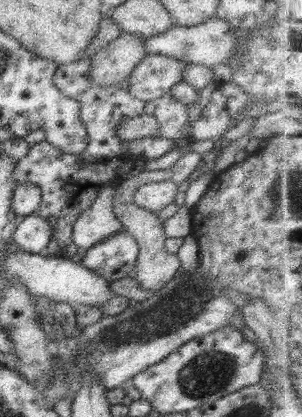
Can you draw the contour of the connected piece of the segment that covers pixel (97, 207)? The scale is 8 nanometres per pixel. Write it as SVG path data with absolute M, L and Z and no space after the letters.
M101 188L96 200L72 223L71 242L77 247L87 249L96 242L108 238L108 235L124 229L112 210L114 193L115 188Z

